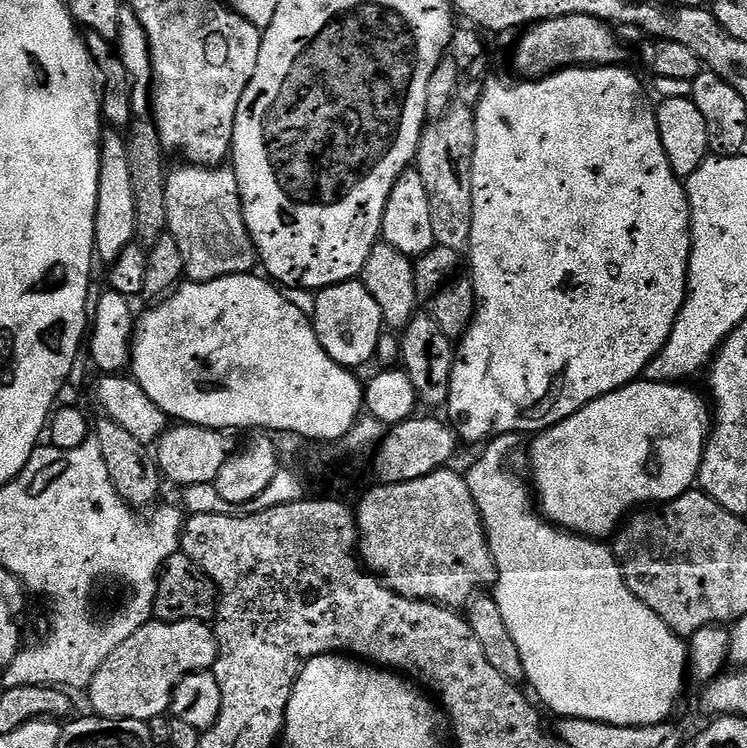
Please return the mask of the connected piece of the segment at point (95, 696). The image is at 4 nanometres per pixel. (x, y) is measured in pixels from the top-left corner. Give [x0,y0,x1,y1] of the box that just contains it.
[86,620,216,722]

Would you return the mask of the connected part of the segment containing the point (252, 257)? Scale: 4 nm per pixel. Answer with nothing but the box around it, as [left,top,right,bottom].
[164,166,257,282]

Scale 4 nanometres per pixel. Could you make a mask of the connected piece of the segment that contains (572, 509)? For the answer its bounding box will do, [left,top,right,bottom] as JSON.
[528,378,710,541]

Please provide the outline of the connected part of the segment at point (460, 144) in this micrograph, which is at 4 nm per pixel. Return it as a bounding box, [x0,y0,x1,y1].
[414,102,476,253]

